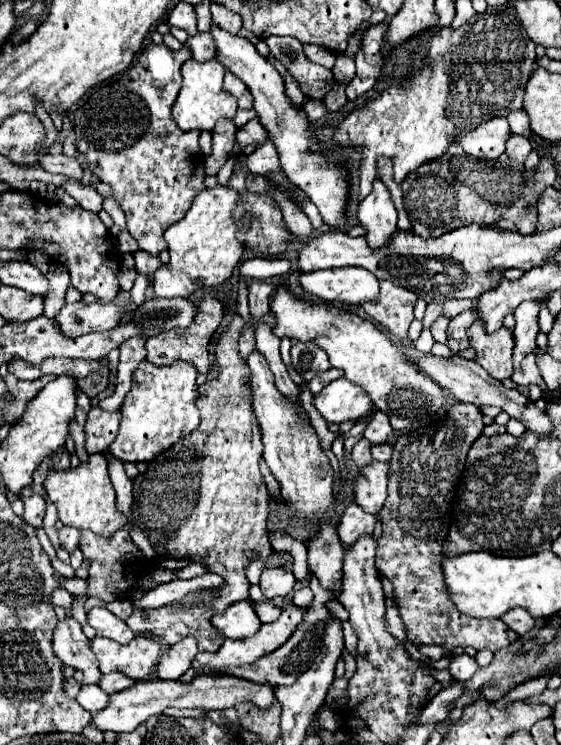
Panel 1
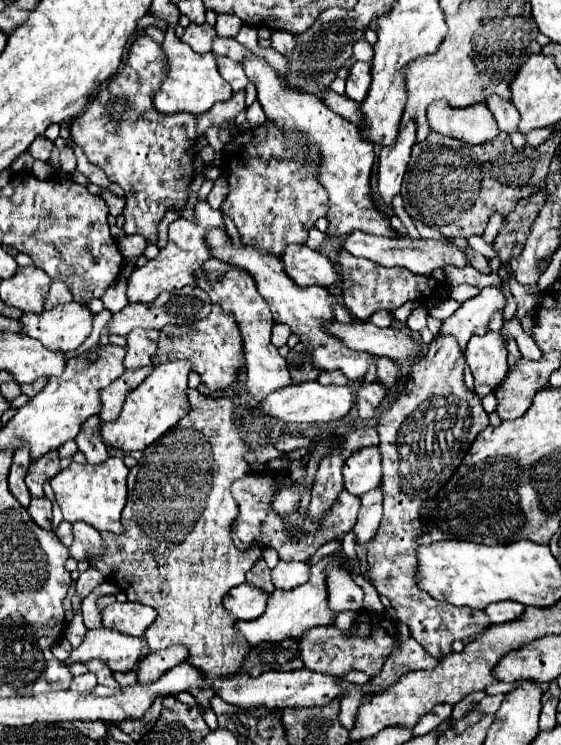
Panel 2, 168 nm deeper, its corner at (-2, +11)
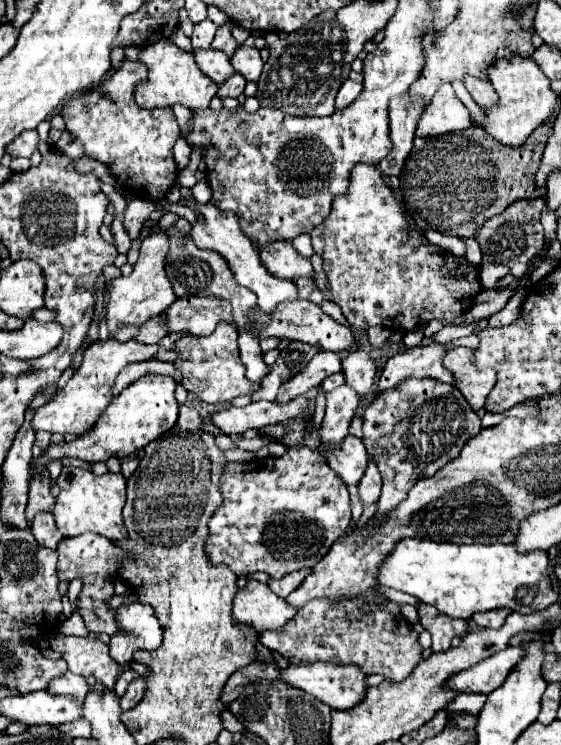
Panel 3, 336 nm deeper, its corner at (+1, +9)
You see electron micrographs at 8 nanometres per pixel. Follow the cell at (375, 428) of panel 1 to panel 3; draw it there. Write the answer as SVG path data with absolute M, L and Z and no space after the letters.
M358 349L342 357L342 373L346 377L346 383L354 387L360 395L364 395L374 385L376 365L374 365L374 359L366 351Z

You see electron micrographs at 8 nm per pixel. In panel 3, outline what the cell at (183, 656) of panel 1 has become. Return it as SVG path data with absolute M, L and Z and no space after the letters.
M136 679L128 685L128 691L124 693L124 697L120 697L120 707L122 711L130 711L132 707L136 707L142 697L144 697L144 691L146 691L146 685L144 685L144 679Z

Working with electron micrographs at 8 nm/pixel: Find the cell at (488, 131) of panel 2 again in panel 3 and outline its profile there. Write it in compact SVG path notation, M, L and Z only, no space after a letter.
M444 83L436 91L434 99L426 105L424 113L420 115L416 135L418 137L434 137L434 135L442 135L442 133L464 131L468 127L472 127L470 111L454 95L452 85Z

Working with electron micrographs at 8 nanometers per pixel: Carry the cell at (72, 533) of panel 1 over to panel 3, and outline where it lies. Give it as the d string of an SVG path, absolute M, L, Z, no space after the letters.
M84 533L78 537L68 537L62 539L58 545L58 567L56 575L58 581L72 581L72 579L82 579L82 591L78 595L78 611L84 619L84 625L88 631L94 633L106 633L106 635L116 635L116 611L110 609L110 599L114 597L114 583L110 577L114 577L120 569L120 561L130 557L132 553L114 547L112 541L96 535L96 533Z

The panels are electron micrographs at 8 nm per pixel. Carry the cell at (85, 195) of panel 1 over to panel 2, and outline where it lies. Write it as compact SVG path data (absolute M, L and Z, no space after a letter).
M101 189L99 195L107 201L107 207L109 207L109 213L111 213L111 215L119 215L119 213L123 211L123 205L125 205L125 199L123 199L123 197L113 195L109 189Z

